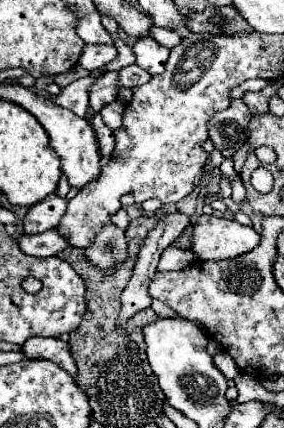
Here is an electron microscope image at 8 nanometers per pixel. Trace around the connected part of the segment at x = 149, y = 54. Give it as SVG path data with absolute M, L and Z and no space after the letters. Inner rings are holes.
M145 36L135 42L135 56L137 64L147 70L151 76L157 76L165 70L167 58L169 58L169 48L157 44L153 38Z

